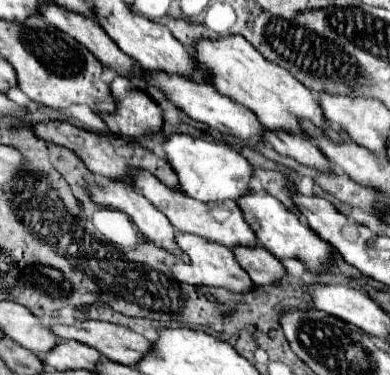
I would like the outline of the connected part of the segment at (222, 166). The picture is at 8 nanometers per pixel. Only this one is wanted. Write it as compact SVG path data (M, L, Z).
M171 133L161 143L161 147L167 155L169 165L179 177L179 187L191 197L201 201L221 201L221 199L237 201L241 195L247 193L249 189L247 181L251 177L253 167L247 163L243 155L239 155L227 143L197 139L187 133Z

